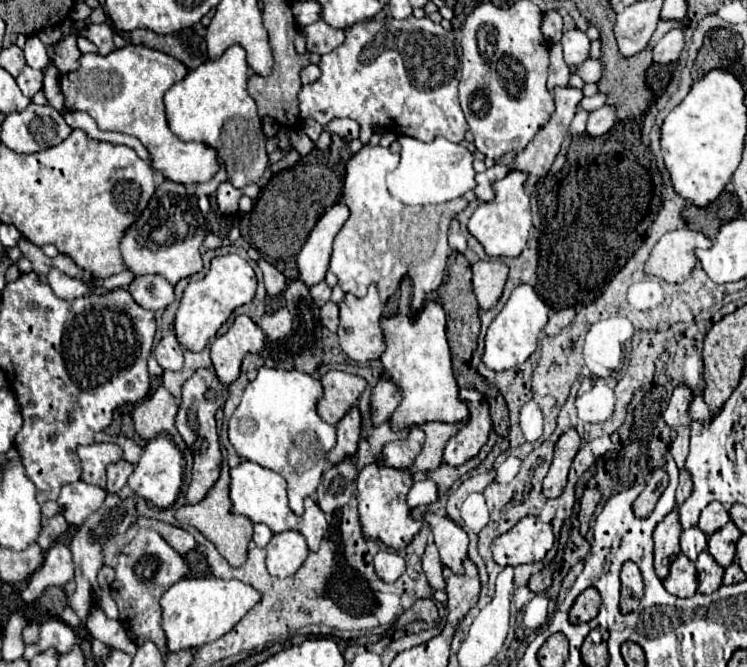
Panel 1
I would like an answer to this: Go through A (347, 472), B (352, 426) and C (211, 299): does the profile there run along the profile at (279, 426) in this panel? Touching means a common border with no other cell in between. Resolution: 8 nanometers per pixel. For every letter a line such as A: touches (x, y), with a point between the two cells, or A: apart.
A: touches (321, 477)
B: touches (333, 445)
C: apart

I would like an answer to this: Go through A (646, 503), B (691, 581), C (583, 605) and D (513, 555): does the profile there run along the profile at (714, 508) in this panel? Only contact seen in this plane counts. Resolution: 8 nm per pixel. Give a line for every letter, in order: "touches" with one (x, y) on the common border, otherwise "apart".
A: apart
B: apart
C: apart
D: apart

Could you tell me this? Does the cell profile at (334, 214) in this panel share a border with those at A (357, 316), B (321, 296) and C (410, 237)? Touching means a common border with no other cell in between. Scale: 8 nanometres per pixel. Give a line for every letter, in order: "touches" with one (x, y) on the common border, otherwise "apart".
A: apart
B: touches (317, 282)
C: touches (339, 231)

